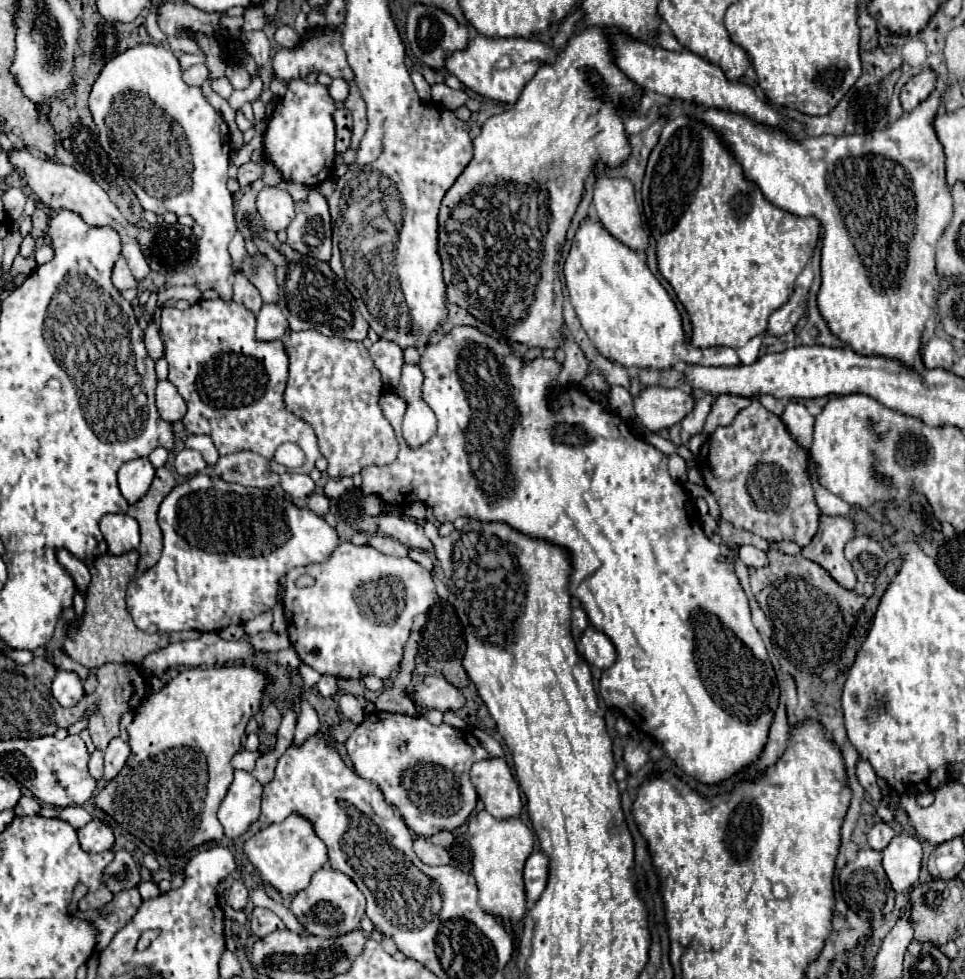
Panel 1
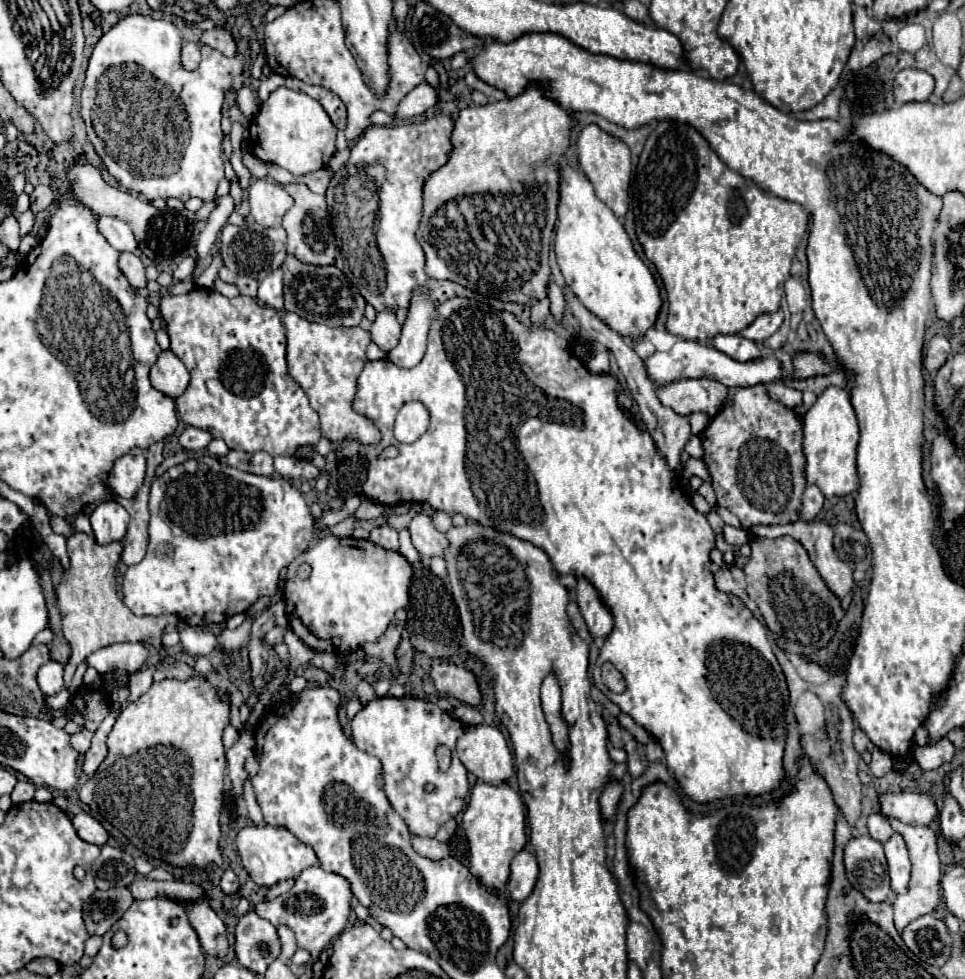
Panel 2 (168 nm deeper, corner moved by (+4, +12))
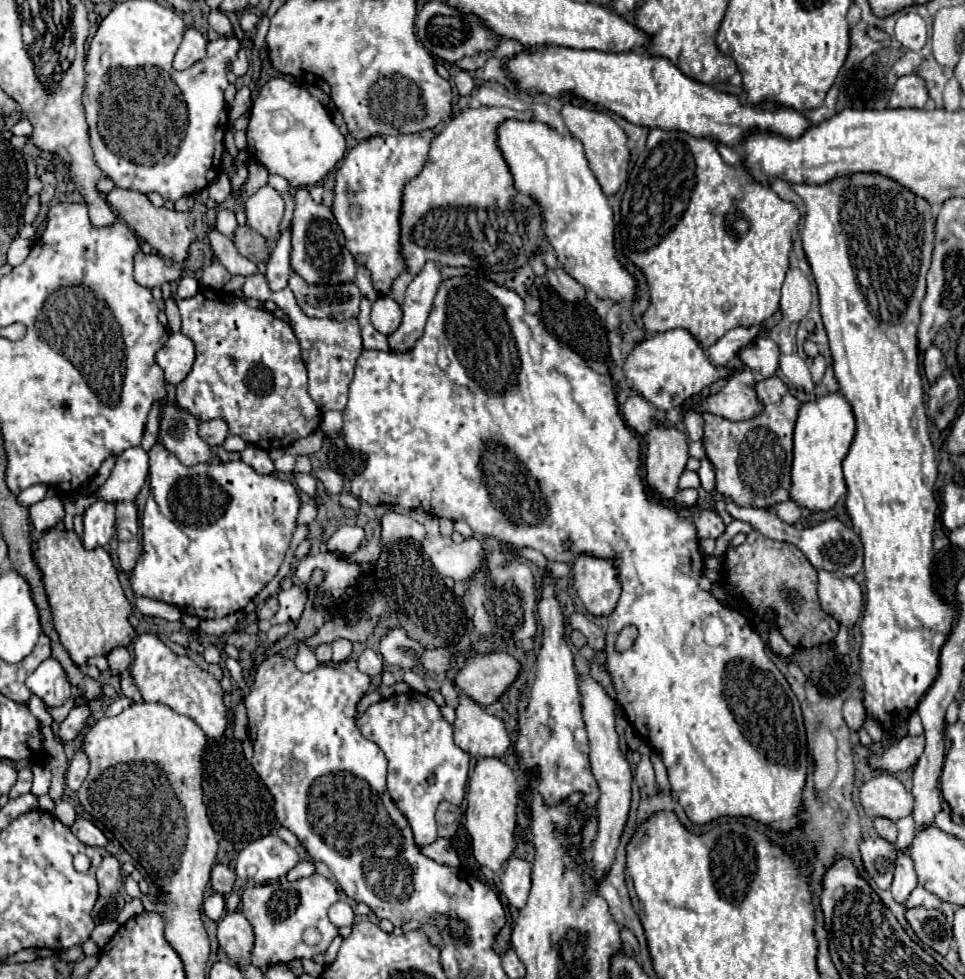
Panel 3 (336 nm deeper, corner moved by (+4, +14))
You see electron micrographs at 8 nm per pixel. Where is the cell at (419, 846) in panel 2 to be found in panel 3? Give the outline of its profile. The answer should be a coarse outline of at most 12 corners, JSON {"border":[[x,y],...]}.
{"border":[[439,838],[421,852],[439,864],[459,866],[449,840]]}

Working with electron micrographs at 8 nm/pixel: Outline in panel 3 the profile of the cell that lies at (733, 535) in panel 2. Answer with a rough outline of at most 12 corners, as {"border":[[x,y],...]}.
{"border":[[713,510],[697,522],[699,538],[719,538],[725,522]]}

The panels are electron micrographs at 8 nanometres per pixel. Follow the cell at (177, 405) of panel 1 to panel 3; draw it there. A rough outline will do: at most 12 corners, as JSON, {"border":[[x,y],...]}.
{"border":[[173,332],[155,358],[177,386],[191,372],[195,348]]}

